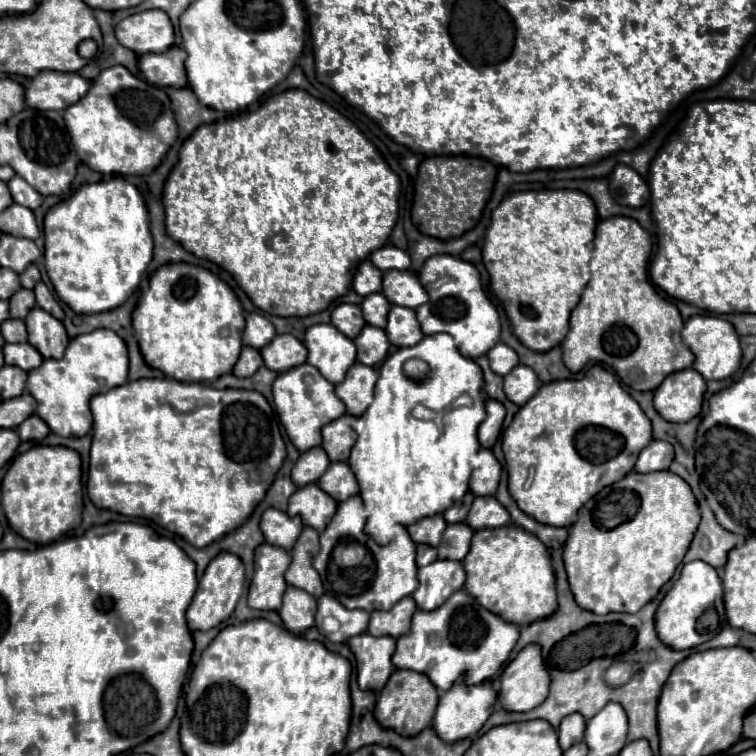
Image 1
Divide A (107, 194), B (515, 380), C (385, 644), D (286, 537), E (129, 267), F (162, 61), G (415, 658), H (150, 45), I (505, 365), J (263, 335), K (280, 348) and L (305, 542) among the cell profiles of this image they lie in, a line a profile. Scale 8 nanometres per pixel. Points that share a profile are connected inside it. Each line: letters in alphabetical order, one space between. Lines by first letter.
A E
B
C
D
F
G
H
I
J
K
L

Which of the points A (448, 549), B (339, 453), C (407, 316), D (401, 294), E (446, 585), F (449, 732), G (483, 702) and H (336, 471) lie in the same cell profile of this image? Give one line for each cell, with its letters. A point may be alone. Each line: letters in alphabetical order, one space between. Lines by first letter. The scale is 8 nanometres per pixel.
A
B
C
D
E
F G
H

